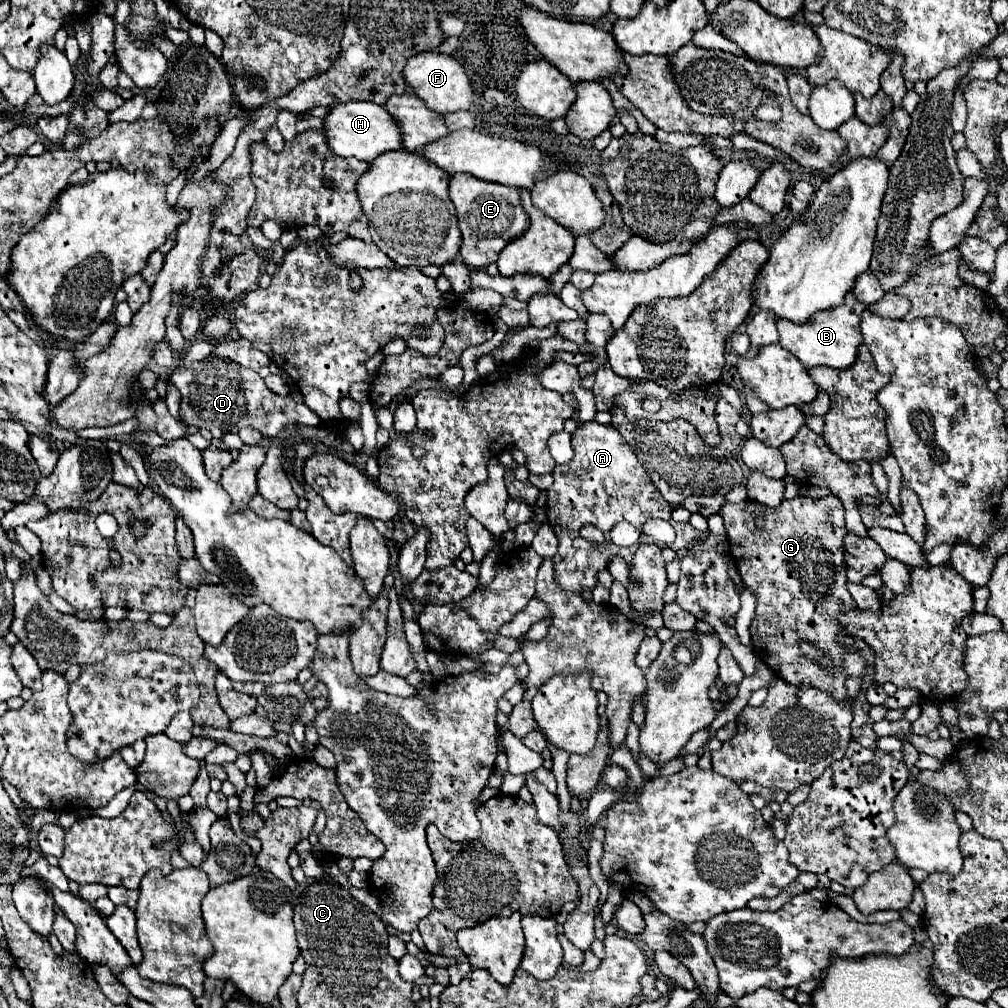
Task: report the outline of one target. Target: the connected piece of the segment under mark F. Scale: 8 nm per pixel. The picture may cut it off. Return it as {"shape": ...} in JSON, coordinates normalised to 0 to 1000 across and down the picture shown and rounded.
{"shape":[[[422,52],[422,54],[414,54],[410,58],[406,58],[406,62],[402,63],[402,79],[406,85],[410,85],[412,93],[424,103],[426,109],[434,111],[434,113],[445,113],[445,111],[453,111],[453,109],[465,109],[465,105],[469,103],[469,85],[467,79],[463,77],[459,65],[443,54],[436,54],[436,52]]]}

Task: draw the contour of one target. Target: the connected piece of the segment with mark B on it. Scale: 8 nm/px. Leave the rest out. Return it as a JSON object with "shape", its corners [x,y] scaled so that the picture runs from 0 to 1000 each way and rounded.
{"shape":[[[842,290],[834,304],[814,308],[807,312],[805,317],[801,317],[799,321],[785,321],[783,317],[773,315],[771,317],[771,327],[775,331],[773,341],[779,347],[783,347],[801,367],[809,363],[822,363],[828,367],[838,367],[846,363],[846,359],[850,357],[850,345],[856,339],[854,327],[852,327],[852,315],[856,308],[858,306],[854,304],[854,300],[850,300],[850,296],[846,296],[846,292]]]}

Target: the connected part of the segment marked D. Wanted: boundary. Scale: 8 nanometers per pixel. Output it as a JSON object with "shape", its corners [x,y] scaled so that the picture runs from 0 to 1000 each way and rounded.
{"shape":[[[219,355],[191,359],[188,365],[174,367],[170,375],[180,389],[180,415],[188,423],[205,423],[211,435],[221,435],[225,429],[237,429],[243,423],[257,427],[263,435],[271,435],[285,421],[318,421],[314,411],[311,411],[311,407],[307,407],[303,401],[297,401],[287,393],[271,391],[255,369],[231,363],[231,359],[219,359]]]}

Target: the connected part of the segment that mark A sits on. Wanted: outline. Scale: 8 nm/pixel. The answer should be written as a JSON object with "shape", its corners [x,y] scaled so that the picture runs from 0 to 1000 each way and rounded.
{"shape":[[[580,419],[570,427],[566,442],[570,452],[566,458],[557,460],[549,466],[551,478],[543,484],[545,494],[541,500],[545,522],[549,522],[555,534],[555,546],[549,552],[551,569],[553,569],[553,577],[561,585],[576,587],[576,581],[588,583],[592,577],[592,567],[602,563],[602,556],[614,550],[620,558],[624,558],[624,554],[628,554],[628,546],[632,546],[634,542],[628,540],[622,544],[614,544],[608,538],[588,542],[574,532],[574,526],[580,520],[592,522],[594,526],[598,526],[598,530],[602,530],[602,536],[606,536],[604,526],[616,516],[632,520],[632,526],[636,526],[644,514],[658,514],[666,518],[672,528],[672,534],[666,540],[668,546],[676,546],[691,538],[691,534],[697,534],[697,530],[689,526],[684,518],[670,518],[666,514],[664,498],[656,494],[656,488],[648,482],[644,470],[634,460],[632,450],[626,446],[626,442],[616,435],[616,431],[608,423]]]}

